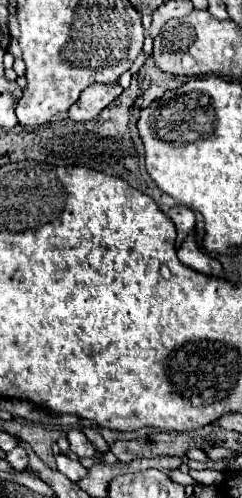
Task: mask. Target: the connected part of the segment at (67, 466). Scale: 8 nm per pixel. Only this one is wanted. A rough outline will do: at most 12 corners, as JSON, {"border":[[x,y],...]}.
{"border":[[56,456],[58,472],[72,482],[80,482],[88,468],[78,460]]}

